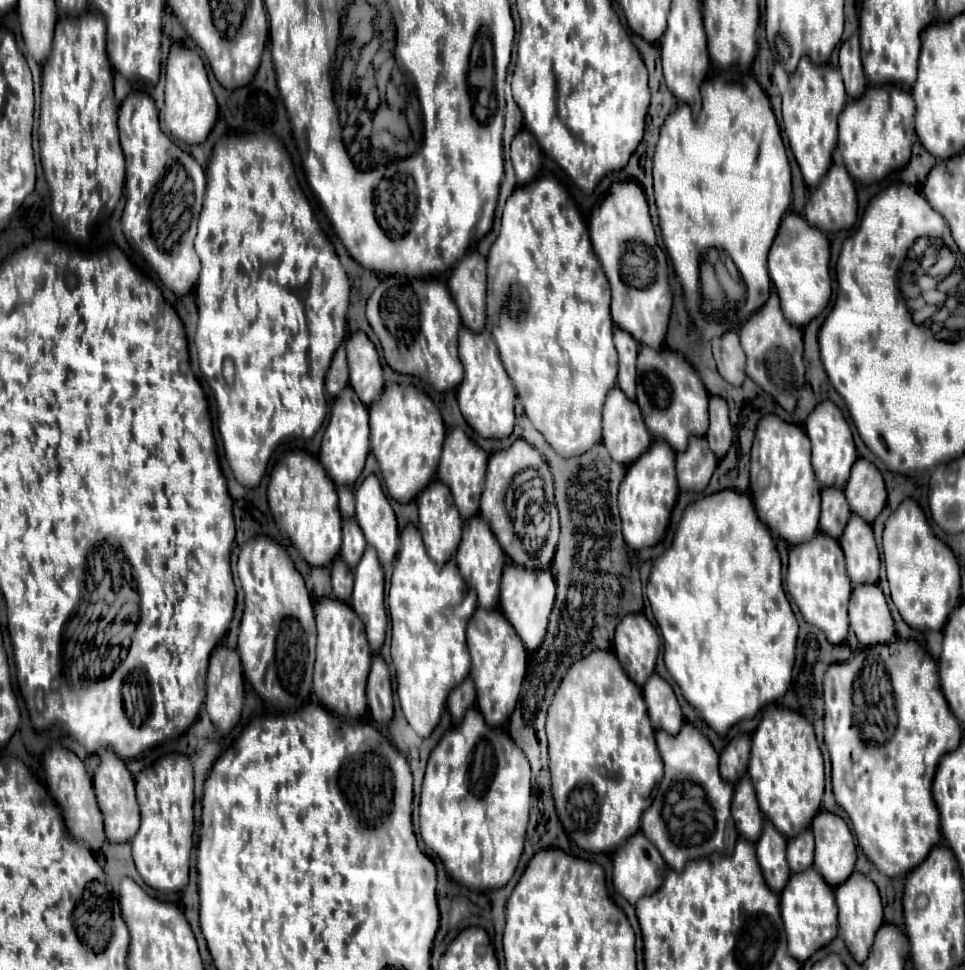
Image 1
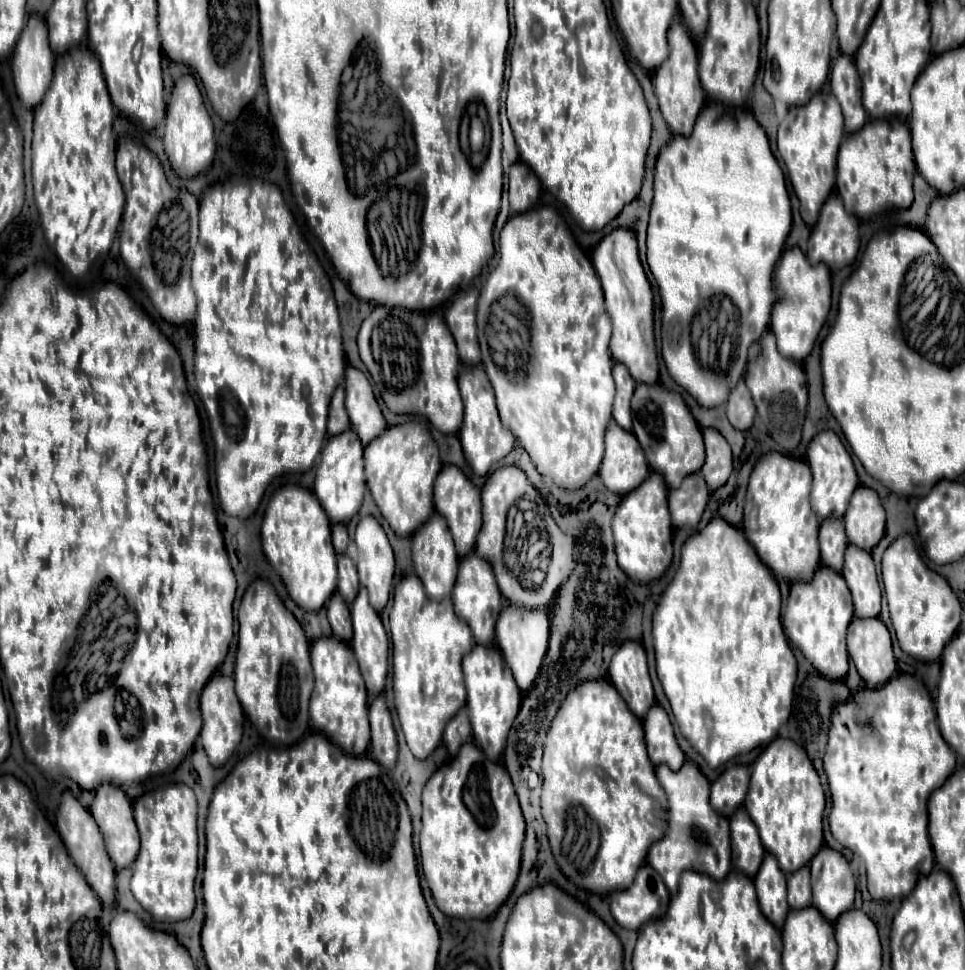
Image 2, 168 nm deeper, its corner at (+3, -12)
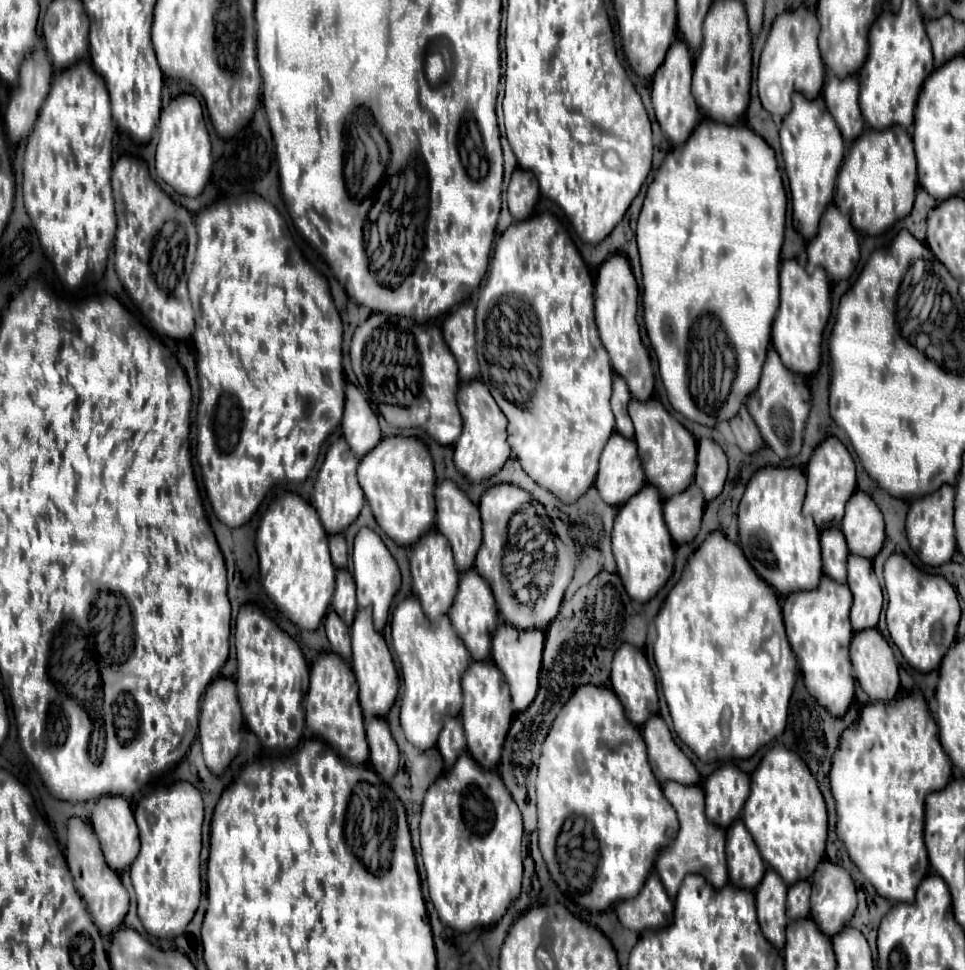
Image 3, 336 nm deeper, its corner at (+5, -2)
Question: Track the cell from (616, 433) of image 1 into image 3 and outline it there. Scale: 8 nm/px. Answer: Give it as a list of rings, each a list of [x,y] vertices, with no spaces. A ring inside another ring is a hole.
[[[613,433],[601,453],[599,473],[595,487],[601,499],[611,507],[621,507],[645,485],[641,475],[641,461],[637,459],[637,447],[631,439],[621,439]]]

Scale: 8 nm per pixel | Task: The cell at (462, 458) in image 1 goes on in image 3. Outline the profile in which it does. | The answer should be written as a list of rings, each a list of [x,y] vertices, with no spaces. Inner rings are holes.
[[[443,481],[435,489],[435,501],[437,501],[437,531],[449,541],[455,557],[455,565],[459,573],[465,573],[473,567],[475,555],[481,547],[481,517],[479,509],[469,501],[469,497],[453,483],[453,481]]]

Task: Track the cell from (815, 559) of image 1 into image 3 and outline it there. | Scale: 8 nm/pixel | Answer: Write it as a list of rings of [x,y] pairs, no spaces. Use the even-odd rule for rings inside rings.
[[[823,575],[817,589],[797,591],[797,595],[787,595],[783,601],[787,639],[799,661],[805,689],[831,717],[837,719],[841,719],[855,703],[855,677],[849,659],[849,643],[853,637],[849,618],[852,600],[847,585],[833,583],[833,579]]]

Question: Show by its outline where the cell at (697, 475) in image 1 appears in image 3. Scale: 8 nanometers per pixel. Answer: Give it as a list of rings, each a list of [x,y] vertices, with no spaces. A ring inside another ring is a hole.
[[[693,483],[689,491],[675,495],[669,499],[669,503],[663,505],[665,525],[677,545],[691,543],[701,527],[705,503],[701,499],[701,491],[697,491],[697,485]]]

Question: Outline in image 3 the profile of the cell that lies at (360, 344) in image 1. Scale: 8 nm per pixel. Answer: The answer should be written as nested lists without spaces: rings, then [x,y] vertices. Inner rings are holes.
[[[347,383],[345,389],[345,415],[341,433],[357,459],[365,457],[381,441],[379,421],[375,413],[365,401],[361,389],[351,383]]]

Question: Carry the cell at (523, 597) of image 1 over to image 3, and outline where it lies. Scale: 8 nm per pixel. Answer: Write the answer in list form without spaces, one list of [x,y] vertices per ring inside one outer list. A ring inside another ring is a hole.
[[[499,625],[499,629],[493,635],[493,655],[491,661],[495,667],[503,673],[509,689],[511,689],[511,701],[513,701],[513,711],[525,711],[539,687],[539,671],[541,671],[541,653],[543,653],[543,631],[513,631],[513,627]]]

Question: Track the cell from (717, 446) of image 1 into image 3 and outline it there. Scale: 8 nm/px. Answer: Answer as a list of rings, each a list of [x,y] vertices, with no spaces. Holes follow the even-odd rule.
[[[701,439],[697,445],[695,485],[703,491],[705,503],[713,501],[723,491],[725,479],[727,479],[727,457],[723,449],[711,439]]]

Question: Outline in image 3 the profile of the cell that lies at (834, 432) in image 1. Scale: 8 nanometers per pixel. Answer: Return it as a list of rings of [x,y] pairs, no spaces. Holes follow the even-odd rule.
[[[825,439],[811,455],[807,465],[807,497],[803,503],[803,513],[813,517],[815,525],[823,529],[837,529],[841,525],[845,505],[855,491],[855,463],[847,447],[837,439]]]

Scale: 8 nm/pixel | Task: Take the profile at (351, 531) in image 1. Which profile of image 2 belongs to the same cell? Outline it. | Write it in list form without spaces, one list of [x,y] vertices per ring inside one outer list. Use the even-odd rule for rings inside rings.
[[[337,555],[337,565],[339,565],[339,587],[337,591],[343,595],[347,603],[351,603],[359,591],[359,575],[353,559],[349,555]]]

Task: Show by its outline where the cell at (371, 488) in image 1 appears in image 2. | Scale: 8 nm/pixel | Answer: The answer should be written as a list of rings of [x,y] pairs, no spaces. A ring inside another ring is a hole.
[[[367,515],[357,523],[357,531],[355,531],[355,543],[359,549],[359,559],[357,559],[357,571],[359,571],[359,581],[367,587],[369,591],[369,601],[371,605],[381,611],[387,601],[389,601],[389,591],[391,591],[391,583],[393,583],[393,575],[395,575],[395,557],[393,557],[393,547],[381,527],[381,523],[373,517]]]

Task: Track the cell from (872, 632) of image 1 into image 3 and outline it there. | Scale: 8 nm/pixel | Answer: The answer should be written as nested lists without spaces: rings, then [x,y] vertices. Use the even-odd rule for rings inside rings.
[[[861,631],[861,635],[853,635],[851,639],[851,661],[855,669],[855,677],[861,685],[861,689],[869,695],[869,699],[889,703],[899,693],[899,669],[895,655],[883,635],[879,631]]]

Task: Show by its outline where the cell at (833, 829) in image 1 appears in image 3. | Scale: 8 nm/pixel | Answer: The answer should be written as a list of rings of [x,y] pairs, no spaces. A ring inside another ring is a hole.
[[[825,859],[825,861],[821,861],[821,867],[815,871],[815,875],[811,879],[811,887],[813,887],[811,919],[817,923],[817,927],[823,935],[835,937],[843,927],[849,925],[849,921],[857,909],[857,895],[855,895],[853,879],[843,867]]]

